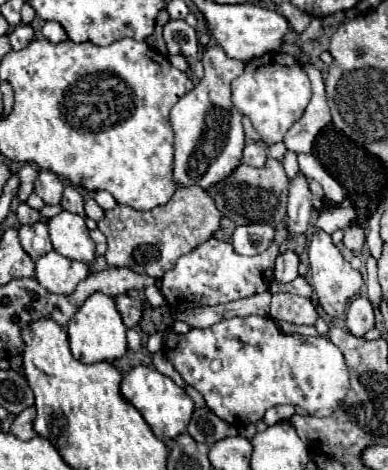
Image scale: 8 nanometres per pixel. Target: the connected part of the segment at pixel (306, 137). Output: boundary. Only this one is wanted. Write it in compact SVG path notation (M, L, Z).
M303 64L303 70L305 70L307 78L311 80L313 98L311 98L305 114L301 116L301 120L297 120L287 130L287 134L283 138L287 150L291 150L295 154L311 152L315 136L319 134L319 130L323 126L327 126L331 122L331 110L329 110L329 104L327 104L327 94L325 94L321 72L311 64Z

